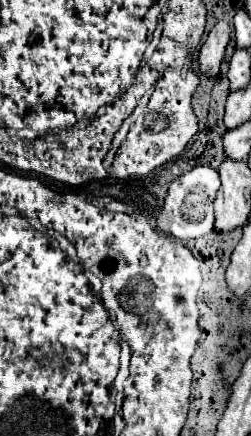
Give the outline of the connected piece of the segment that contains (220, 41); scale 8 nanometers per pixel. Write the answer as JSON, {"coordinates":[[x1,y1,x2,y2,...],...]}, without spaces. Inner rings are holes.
{"coordinates":[[218,20,214,28,210,30,206,42,200,48,198,62,200,62,200,74,206,78,218,78,220,64,224,60,224,50,230,40,230,26,224,20]]}

